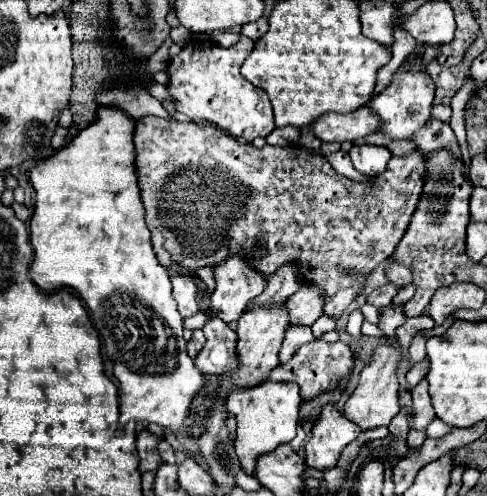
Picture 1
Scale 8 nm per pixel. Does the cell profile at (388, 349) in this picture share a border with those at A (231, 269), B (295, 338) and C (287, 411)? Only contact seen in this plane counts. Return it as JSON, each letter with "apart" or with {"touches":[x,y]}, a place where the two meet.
{"A":"apart","B":"apart","C":"apart"}

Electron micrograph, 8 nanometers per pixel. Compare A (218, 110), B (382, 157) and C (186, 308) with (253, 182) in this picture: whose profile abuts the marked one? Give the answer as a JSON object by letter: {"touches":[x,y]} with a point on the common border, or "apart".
{"A":{"touches":[222,130]},"B":{"touches":[384,168]},"C":{"touches":[185,274]}}

